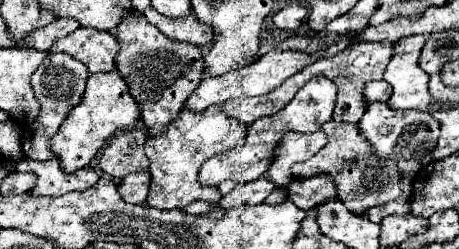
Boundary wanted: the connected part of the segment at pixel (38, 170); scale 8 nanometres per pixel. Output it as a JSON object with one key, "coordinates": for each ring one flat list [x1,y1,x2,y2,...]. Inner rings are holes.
{"coordinates":[[24,158,18,162,18,166,22,172,34,172,38,176,36,186,28,192,34,196,62,196,74,190,88,190,100,180,100,176,92,168,78,170,76,174,66,174,60,168,58,158,50,158,44,162]]}

